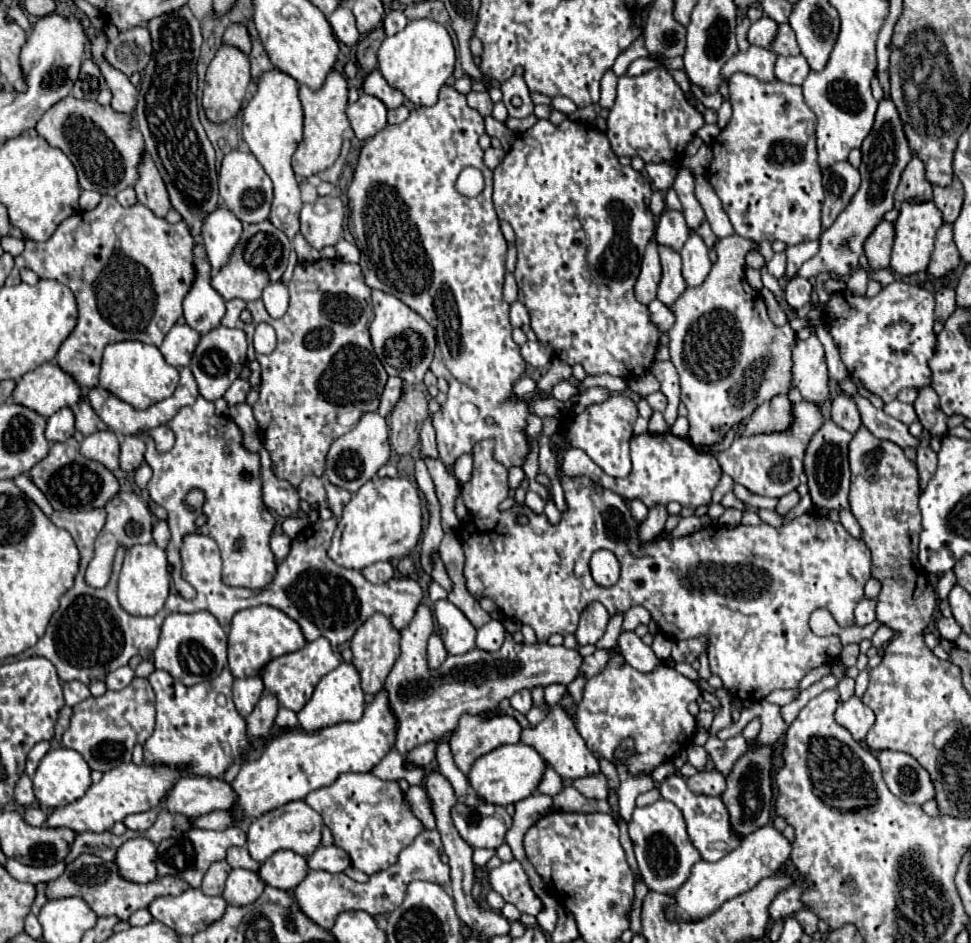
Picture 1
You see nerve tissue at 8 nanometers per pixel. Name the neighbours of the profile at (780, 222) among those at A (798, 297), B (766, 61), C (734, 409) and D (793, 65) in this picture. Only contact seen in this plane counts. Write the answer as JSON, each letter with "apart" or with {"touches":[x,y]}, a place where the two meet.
{"A":"apart","B":{"touches":[751,75]},"C":{"touches":[746,237]},"D":{"touches":[788,83]}}

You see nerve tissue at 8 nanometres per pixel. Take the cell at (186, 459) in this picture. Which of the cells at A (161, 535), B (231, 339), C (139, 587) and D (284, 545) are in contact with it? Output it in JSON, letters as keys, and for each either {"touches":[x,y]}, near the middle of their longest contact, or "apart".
{"A":{"touches":[169,532]},"B":{"touches":[206,398]},"C":{"touches":[168,564]},"D":{"touches":[272,549]}}

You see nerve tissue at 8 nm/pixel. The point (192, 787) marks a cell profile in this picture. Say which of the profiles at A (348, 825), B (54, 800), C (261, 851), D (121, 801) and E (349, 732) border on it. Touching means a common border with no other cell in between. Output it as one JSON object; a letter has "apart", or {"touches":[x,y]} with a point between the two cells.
{"A":"apart","B":"apart","C":"apart","D":{"touches":[170,788]},"E":{"touches":[235,795]}}

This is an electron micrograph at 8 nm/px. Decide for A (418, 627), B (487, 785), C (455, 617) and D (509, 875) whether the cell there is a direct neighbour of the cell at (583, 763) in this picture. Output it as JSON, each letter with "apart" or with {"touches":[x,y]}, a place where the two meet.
{"A":{"touches":[555,683]},"B":{"touches":[534,749]},"C":"apart","D":"apart"}

